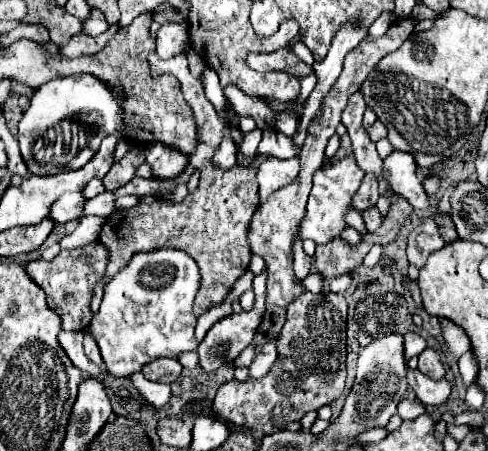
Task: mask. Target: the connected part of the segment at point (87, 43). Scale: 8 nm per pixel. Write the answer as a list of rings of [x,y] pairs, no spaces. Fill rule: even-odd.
[[[119,24],[109,26],[109,30],[103,32],[103,34],[99,34],[99,36],[89,36],[89,34],[79,32],[79,34],[75,34],[75,36],[71,38],[71,42],[69,42],[67,46],[61,48],[61,52],[63,52],[63,56],[67,56],[67,58],[79,58],[79,56],[85,56],[85,54],[95,54],[95,52],[103,50],[103,48],[107,46],[107,42],[109,42],[117,32],[119,32]]]

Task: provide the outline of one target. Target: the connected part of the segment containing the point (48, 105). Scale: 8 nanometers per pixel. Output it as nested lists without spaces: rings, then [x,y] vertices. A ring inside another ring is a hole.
[[[79,74],[79,76],[69,76],[69,78],[55,78],[43,86],[39,86],[35,90],[35,94],[31,96],[31,104],[29,108],[23,112],[23,118],[19,122],[19,146],[21,146],[21,156],[29,168],[31,174],[37,176],[45,176],[45,174],[59,174],[59,172],[67,172],[67,170],[77,170],[81,166],[73,166],[73,164],[85,164],[93,158],[93,154],[97,152],[101,140],[107,134],[115,134],[119,140],[127,140],[127,124],[123,120],[123,102],[127,100],[127,94],[123,90],[123,86],[109,86],[107,82],[103,82],[101,78],[93,76],[93,74]],[[51,124],[71,124],[71,132],[65,136],[61,134],[59,138],[55,138],[55,134],[49,132]]]

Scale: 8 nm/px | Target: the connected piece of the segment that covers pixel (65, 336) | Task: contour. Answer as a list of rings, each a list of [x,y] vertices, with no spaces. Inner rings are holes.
[[[61,332],[59,334],[59,344],[63,346],[63,350],[67,352],[67,356],[71,358],[71,362],[85,372],[91,378],[97,378],[101,368],[97,364],[93,364],[85,352],[83,352],[83,332]]]

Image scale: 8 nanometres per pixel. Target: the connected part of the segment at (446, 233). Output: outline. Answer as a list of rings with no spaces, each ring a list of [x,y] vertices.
[[[439,214],[437,216],[437,224],[439,224],[439,230],[441,230],[441,236],[443,236],[443,240],[449,244],[451,240],[455,242],[459,236],[457,236],[457,230],[455,230],[455,224],[453,224],[453,220],[451,220],[451,216],[447,216],[447,214]]]

